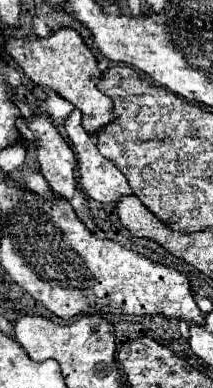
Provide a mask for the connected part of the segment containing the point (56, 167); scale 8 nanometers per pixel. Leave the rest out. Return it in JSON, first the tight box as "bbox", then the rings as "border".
{"bbox":[29,111,83,201],"border":[[[37,111],[29,121],[29,129],[39,137],[37,143],[39,167],[43,177],[49,181],[53,193],[67,201],[81,197],[83,191],[79,191],[75,177],[75,167],[77,167],[75,153],[63,141],[59,131],[51,125],[49,117]]]}

